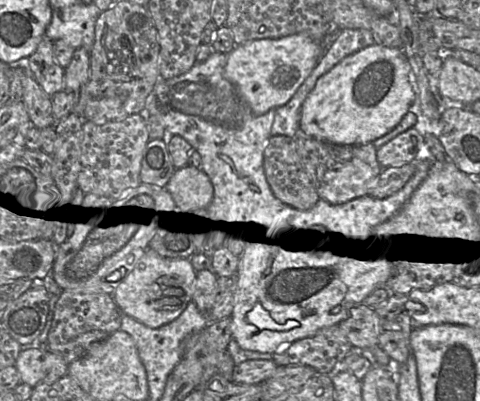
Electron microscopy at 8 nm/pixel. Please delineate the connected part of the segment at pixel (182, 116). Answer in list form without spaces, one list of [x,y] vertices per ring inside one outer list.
[[[213,51],[208,58],[195,63],[191,69],[177,77],[160,77],[148,95],[144,110],[155,115],[166,131],[183,137],[201,157],[200,169],[206,173],[213,185],[213,195],[205,207],[210,213],[222,215],[232,232],[251,244],[264,232],[277,232],[300,241],[303,227],[319,219],[335,232],[339,245],[399,210],[410,198],[428,174],[431,161],[415,159],[415,172],[397,192],[375,198],[364,195],[341,204],[331,204],[322,198],[308,207],[296,207],[277,199],[267,182],[264,172],[264,150],[271,136],[275,110],[255,115],[227,79],[225,66],[227,54]]]

